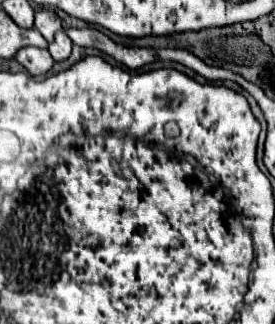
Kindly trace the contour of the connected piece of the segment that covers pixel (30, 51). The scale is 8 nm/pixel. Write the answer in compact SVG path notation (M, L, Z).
M24 47L16 53L16 61L28 69L30 75L46 75L52 69L54 59L50 57L48 49L40 47Z

